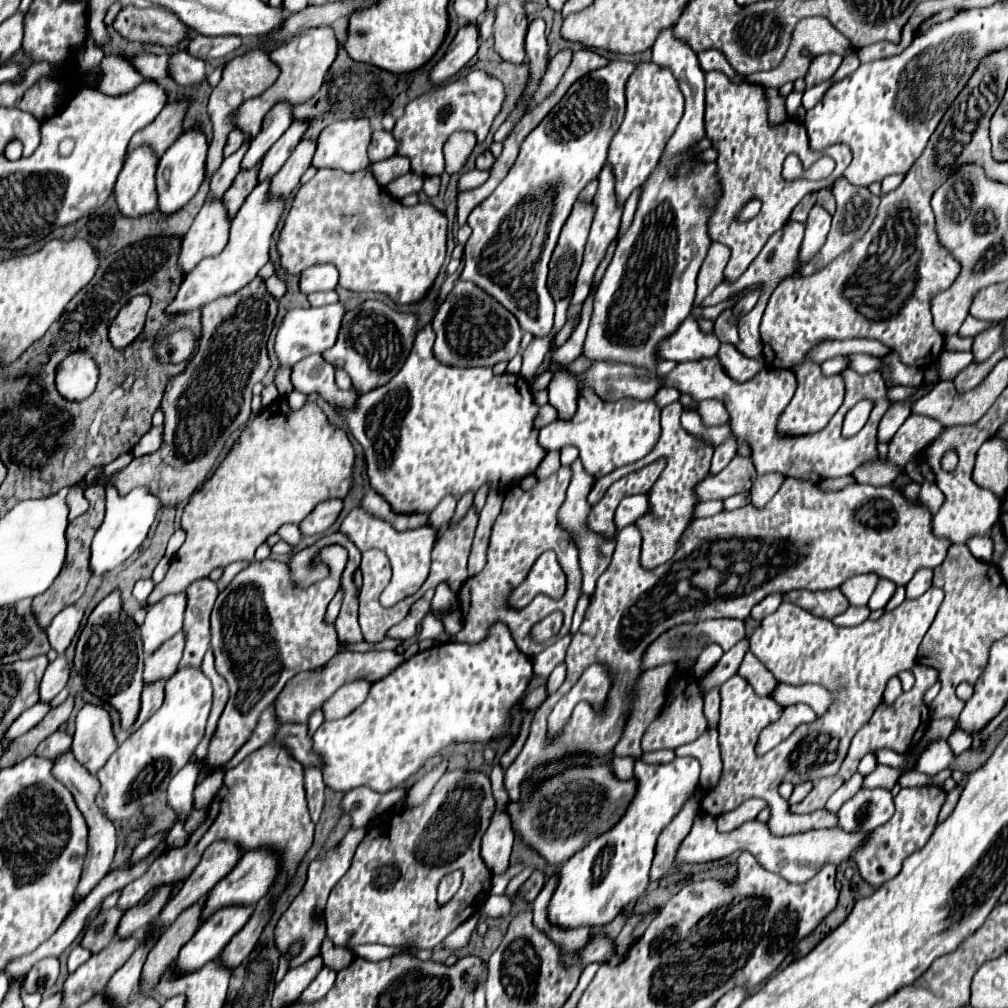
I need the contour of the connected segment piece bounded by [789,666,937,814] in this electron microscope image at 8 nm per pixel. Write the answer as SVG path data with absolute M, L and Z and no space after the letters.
M915 666L915 668L913 668L913 676L915 676L915 686L913 686L909 692L903 692L893 704L887 706L885 702L881 702L881 704L875 708L875 712L873 712L871 720L867 722L867 726L863 726L863 730L859 730L859 732L853 736L851 746L849 746L849 752L847 752L847 756L845 756L839 772L837 772L835 776L821 778L821 780L813 786L813 790L807 794L805 800L801 800L799 804L793 804L793 806L789 808L793 814L809 814L809 812L815 812L815 810L823 808L825 802L827 802L827 798L829 798L845 780L849 780L849 778L857 772L857 764L859 764L859 760L861 760L865 754L875 752L875 750L881 750L881 748L889 748L889 750L893 750L893 752L897 752L897 754L905 754L905 752L909 752L909 750L919 742L919 738L923 736L921 732L927 728L927 722L929 722L929 710L927 710L927 706L923 704L921 696L925 694L925 690L927 690L929 686L933 686L933 684L937 682L937 674L935 674L931 668L927 668L927 666L919 666L919 668Z

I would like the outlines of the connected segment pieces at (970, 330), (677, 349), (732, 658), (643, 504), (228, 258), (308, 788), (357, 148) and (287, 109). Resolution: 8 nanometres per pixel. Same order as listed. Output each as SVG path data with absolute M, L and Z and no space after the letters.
M967 316L965 322L963 322L963 326L959 328L959 336L963 336L963 338L975 338L983 330L987 330L991 324L997 324L997 322L985 322L985 320L977 320L973 316Z
M687 318L671 336L659 342L655 356L675 362L717 356L717 336L701 332L695 318Z
M749 638L737 642L729 652L725 652L723 658L717 662L717 666L711 670L711 678L701 678L701 690L707 692L707 686L721 686L723 682L727 682L741 666L741 660L747 650L749 650Z
M627 496L621 500L621 504L617 506L615 512L615 524L621 530L623 526L635 524L641 516L645 516L649 512L649 500L647 496Z
M271 178L259 182L255 186L255 190L247 196L245 204L241 206L241 210L233 218L229 242L223 248L223 252L217 254L217 256L211 256L211 258L203 258L191 270L191 274L185 276L183 286L179 288L179 294L177 294L175 302L171 304L173 314L205 306L207 302L213 302L219 296L235 294L237 290L247 286L257 276L257 272L269 262L271 238L273 238L273 232L279 224L283 208L285 208L285 198L271 196L269 194L269 184L271 184Z
M305 768L305 792L307 792L307 804L313 822L319 820L319 814L323 810L323 798L325 798L323 790L325 790L325 782L321 778L321 772Z
M367 118L343 120L327 126L317 138L313 156L315 168L341 168L345 172L365 170L369 166L367 146L373 128Z
M279 102L263 120L261 132L251 140L251 146L241 162L241 168L251 168L259 162L265 152L283 136L283 132L293 124L293 106L291 102Z

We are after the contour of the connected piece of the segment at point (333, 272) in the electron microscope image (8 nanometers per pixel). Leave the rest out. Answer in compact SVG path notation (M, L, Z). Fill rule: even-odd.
M317 264L301 272L301 292L311 294L311 292L327 292L335 290L339 282L339 272L333 264Z

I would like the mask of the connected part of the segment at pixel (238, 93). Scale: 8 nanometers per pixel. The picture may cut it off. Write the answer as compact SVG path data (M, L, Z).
M249 50L245 52L243 56L237 56L233 58L231 62L227 62L225 70L223 70L223 78L221 82L213 88L213 94L209 98L209 116L211 116L211 122L213 122L213 140L209 144L209 156L207 156L207 174L215 174L223 162L223 146L227 142L227 136L229 132L233 130L233 114L237 112L237 108L249 100L249 98L255 98L259 94L263 94L267 90L267 86L271 86L279 76L279 66L269 58L269 52L265 50Z

